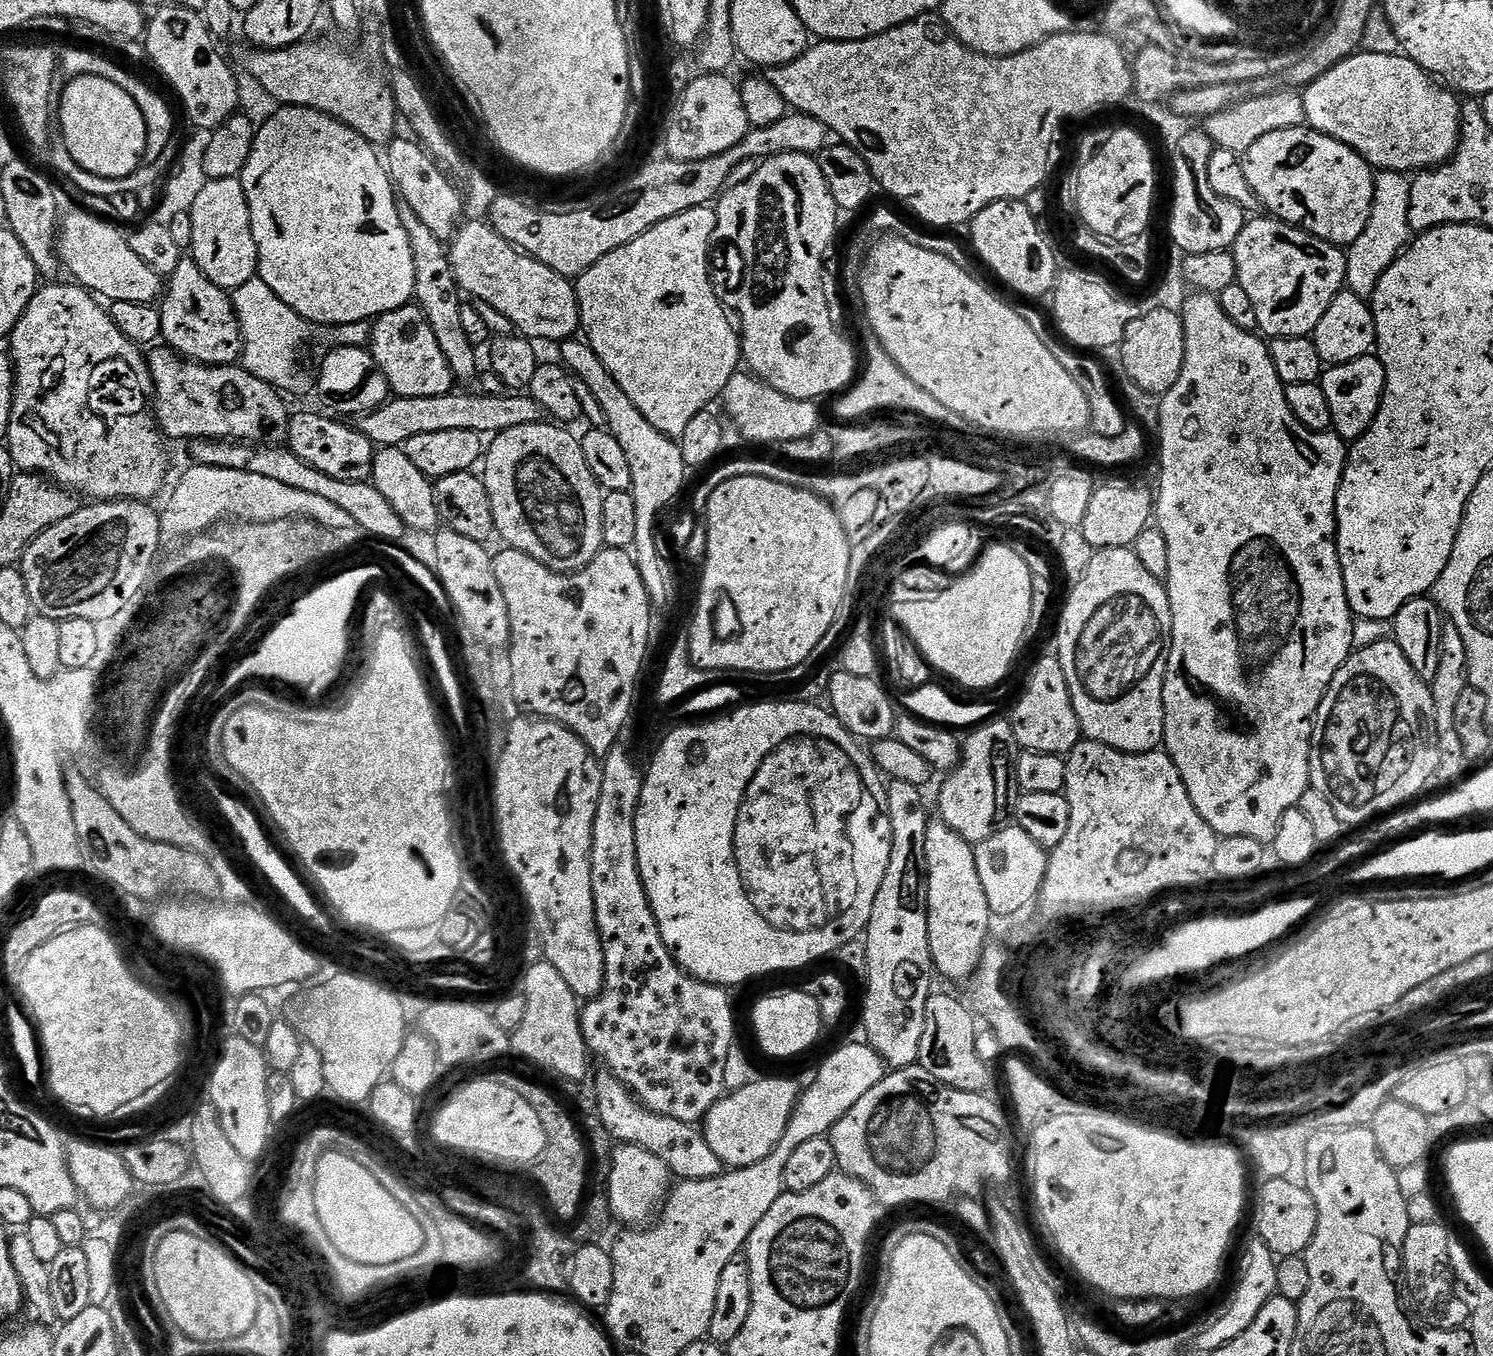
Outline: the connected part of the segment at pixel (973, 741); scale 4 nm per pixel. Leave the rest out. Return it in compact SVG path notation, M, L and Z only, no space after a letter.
M989 719L963 737L960 762L947 773L948 781L940 788L939 819L973 846L1000 832L1001 821L996 821L1000 811L1011 809L1022 795L1016 780L1016 735L1007 719L996 719Z

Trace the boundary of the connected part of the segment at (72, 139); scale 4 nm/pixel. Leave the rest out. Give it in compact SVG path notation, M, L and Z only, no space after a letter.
M74 76L67 82L64 97L58 100L58 120L60 116L71 161L102 178L134 174L145 163L148 151L148 127L134 98L121 86L98 76Z

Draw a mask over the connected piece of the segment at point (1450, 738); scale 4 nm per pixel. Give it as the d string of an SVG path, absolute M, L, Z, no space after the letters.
M1450 622L1444 625L1442 658L1438 658L1438 674L1434 674L1430 687L1432 689L1430 715L1436 725L1436 748L1440 752L1440 761L1436 767L1434 780L1437 785L1440 783L1452 786L1465 775L1464 767L1466 767L1462 742L1458 739L1458 730L1454 730L1454 709L1456 709L1459 696L1462 695L1462 690L1466 690L1470 685L1468 683L1466 642L1462 642L1462 634L1458 634L1458 630Z

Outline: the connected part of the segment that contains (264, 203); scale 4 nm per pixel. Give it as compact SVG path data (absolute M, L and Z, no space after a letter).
M291 106L277 107L277 112L263 125L259 125L254 150L250 150L250 158L246 162L239 179L246 190L246 198L252 215L252 229L258 246L258 262L256 271L258 278L290 306L302 319L308 321L309 325L353 324L363 320L372 322L388 312L413 303L416 294L416 283L414 282L414 254L410 250L410 238L408 237L408 224L400 217L401 205L398 203L398 192L394 187L394 181L386 167L382 156L376 152L377 149L362 138L353 128L346 127L341 120L335 120L332 116L322 114L313 108L293 108Z

